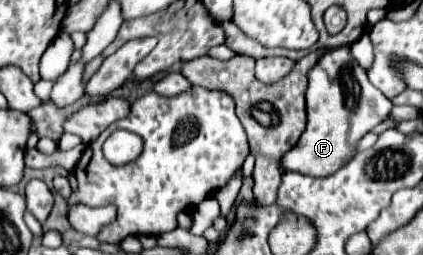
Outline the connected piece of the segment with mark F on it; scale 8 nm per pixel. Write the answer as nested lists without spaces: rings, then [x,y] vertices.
[[[350,46],[334,48],[324,54],[308,74],[306,92],[308,120],[296,146],[282,158],[284,170],[302,172],[308,176],[328,176],[346,166],[356,154],[356,146],[376,124],[392,110],[392,102],[370,84],[366,70],[350,56]]]

